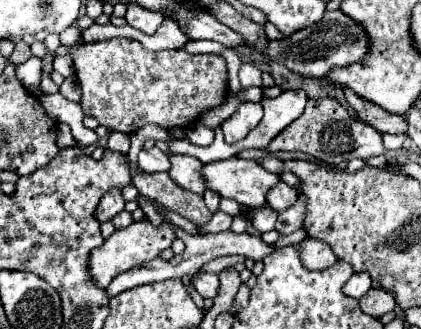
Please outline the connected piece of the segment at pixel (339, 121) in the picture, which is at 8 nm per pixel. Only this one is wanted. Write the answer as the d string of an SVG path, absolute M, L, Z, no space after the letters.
M310 99L306 103L304 113L296 123L290 123L286 131L282 131L272 143L266 147L268 153L276 151L302 151L320 161L328 163L348 163L350 159L366 159L370 155L382 155L382 133L378 133L368 123L350 117L350 113L336 99Z

